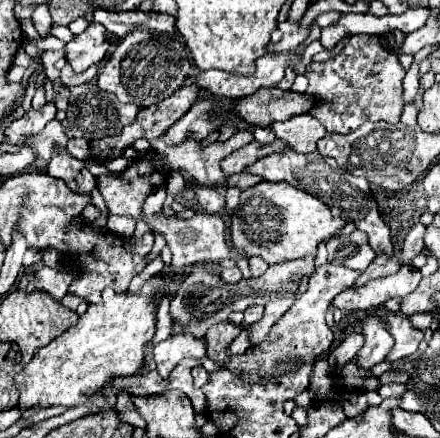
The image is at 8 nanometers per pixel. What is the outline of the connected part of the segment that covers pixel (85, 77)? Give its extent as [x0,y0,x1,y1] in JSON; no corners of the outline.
[60,65,98,87]

